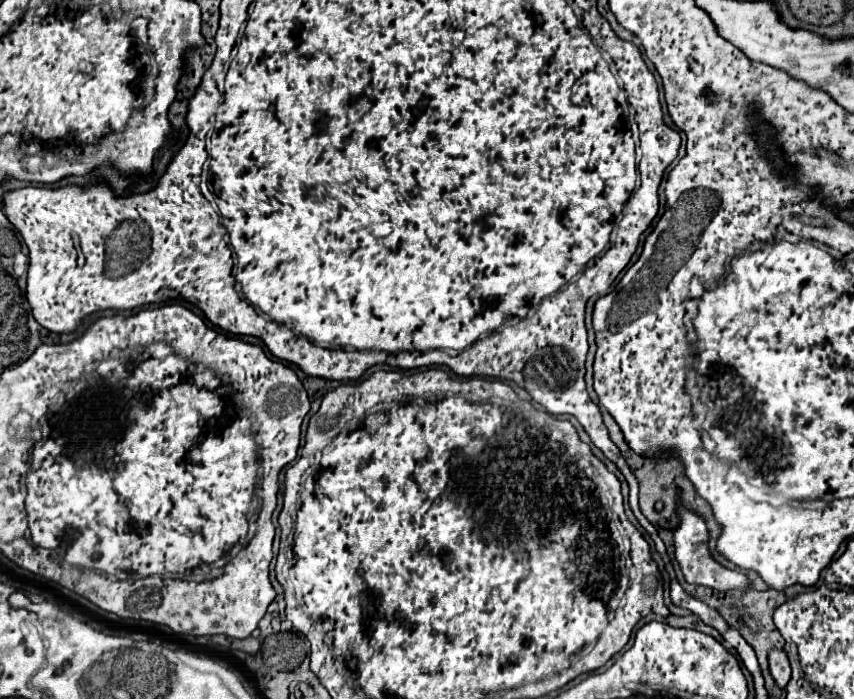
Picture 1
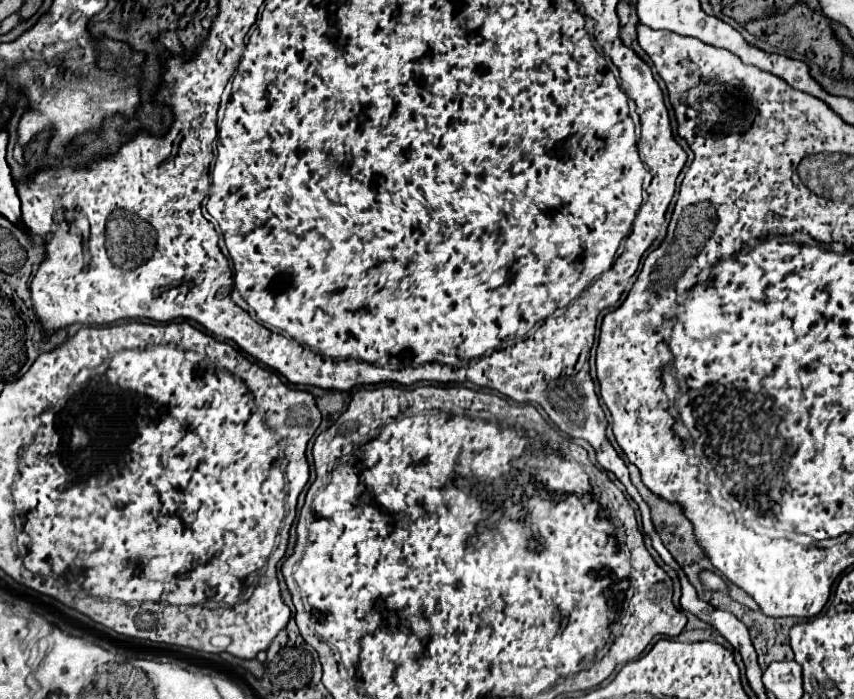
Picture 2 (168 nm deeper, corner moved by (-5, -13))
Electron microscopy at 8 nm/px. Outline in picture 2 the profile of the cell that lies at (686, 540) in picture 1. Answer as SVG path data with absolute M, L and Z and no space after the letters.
M707 569L699 571L699 579L701 579L701 583L705 585L705 589L719 591L719 593L729 593L727 583L725 583L725 581L723 581L719 575L715 575L713 571L707 571Z

